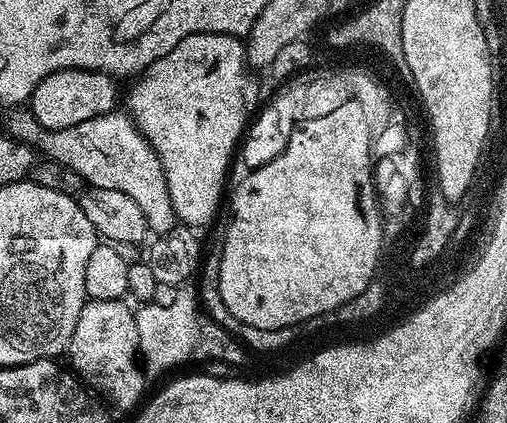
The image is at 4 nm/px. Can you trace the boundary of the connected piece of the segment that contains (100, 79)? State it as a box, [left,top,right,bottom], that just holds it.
[30,69,118,129]

